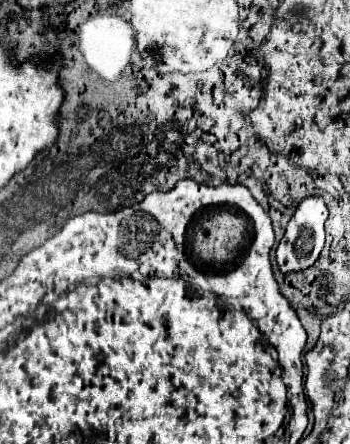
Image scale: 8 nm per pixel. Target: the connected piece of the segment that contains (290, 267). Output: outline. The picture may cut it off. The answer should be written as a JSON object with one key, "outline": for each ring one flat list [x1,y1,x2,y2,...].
{"outline":[[309,195,309,197,301,199,301,203,297,205,297,209,295,209,295,213,293,213,289,225,287,225,287,231,285,231,281,243,277,245,277,251,275,251,277,265,279,265,281,273,301,271,301,269,311,267,317,261,317,257,319,257,321,249,323,249,323,243,325,243,323,225,327,221,327,215,329,215,329,211,327,211,327,205,325,205,323,197]]}

